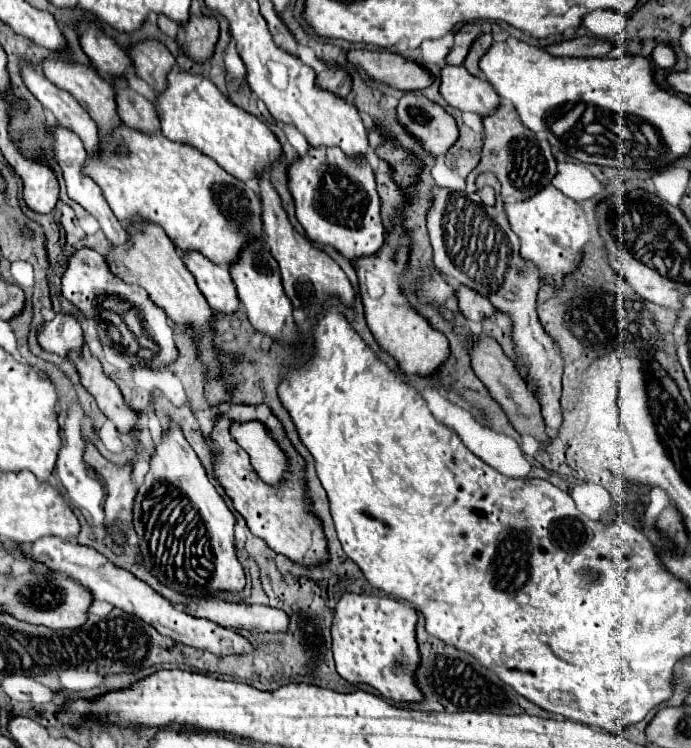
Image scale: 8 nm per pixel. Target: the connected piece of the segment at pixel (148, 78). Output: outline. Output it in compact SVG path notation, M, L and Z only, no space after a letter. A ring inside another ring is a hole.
M155 40L141 42L135 48L131 48L129 56L133 58L135 74L139 78L143 78L155 92L167 90L167 76L177 62L163 44Z

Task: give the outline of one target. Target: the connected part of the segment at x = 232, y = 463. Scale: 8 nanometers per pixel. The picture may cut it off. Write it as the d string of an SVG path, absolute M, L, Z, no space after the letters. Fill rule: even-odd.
M233 404L231 408L223 410L221 416L217 418L209 440L211 440L211 450L217 454L215 476L221 482L221 486L225 488L227 496L231 496L235 510L247 520L249 530L255 536L263 538L271 550L287 556L289 560L293 560L301 566L323 566L323 564L327 564L329 548L327 548L323 524L321 524L319 516L315 516L311 512L311 496L307 492L307 480L305 480L305 462L299 456L299 452L295 450L295 446L291 444L287 432L283 432L283 424L279 424L279 420L271 412L271 408L267 408L265 404L257 404L257 406L237 406L237 404ZM233 420L237 420L237 422L259 420L273 432L275 440L287 452L287 458L291 462L291 474L287 476L285 484L269 486L257 476L257 472L253 470L253 466L249 462L249 454L243 448L239 448L235 438L229 434L229 424Z

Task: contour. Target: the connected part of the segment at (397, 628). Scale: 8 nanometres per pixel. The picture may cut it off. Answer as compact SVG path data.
M343 594L335 606L335 622L331 626L337 672L347 682L365 682L395 702L421 700L423 696L413 680L419 664L415 624L417 612L405 602L367 594Z

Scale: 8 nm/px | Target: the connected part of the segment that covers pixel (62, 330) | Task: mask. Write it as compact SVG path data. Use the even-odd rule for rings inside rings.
M55 314L53 320L45 322L39 330L39 344L61 358L69 358L71 352L83 352L85 340L83 330L75 316Z

